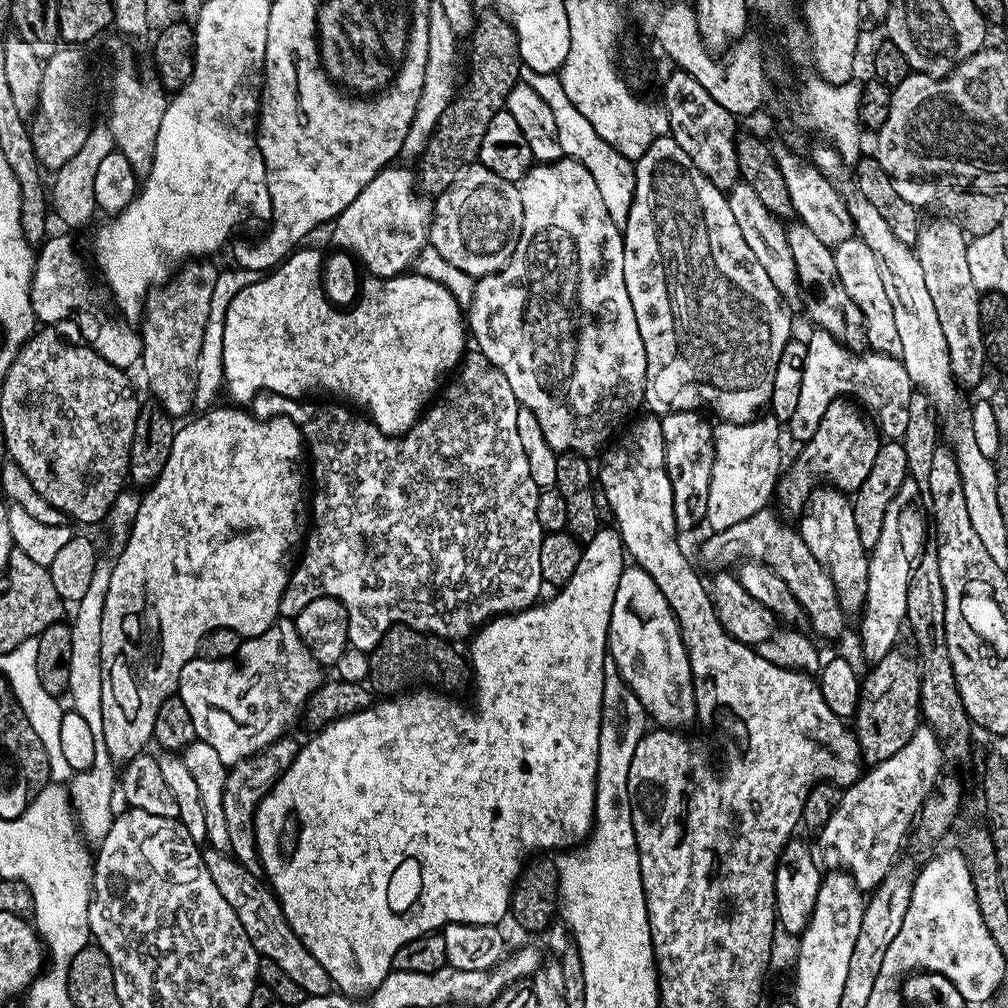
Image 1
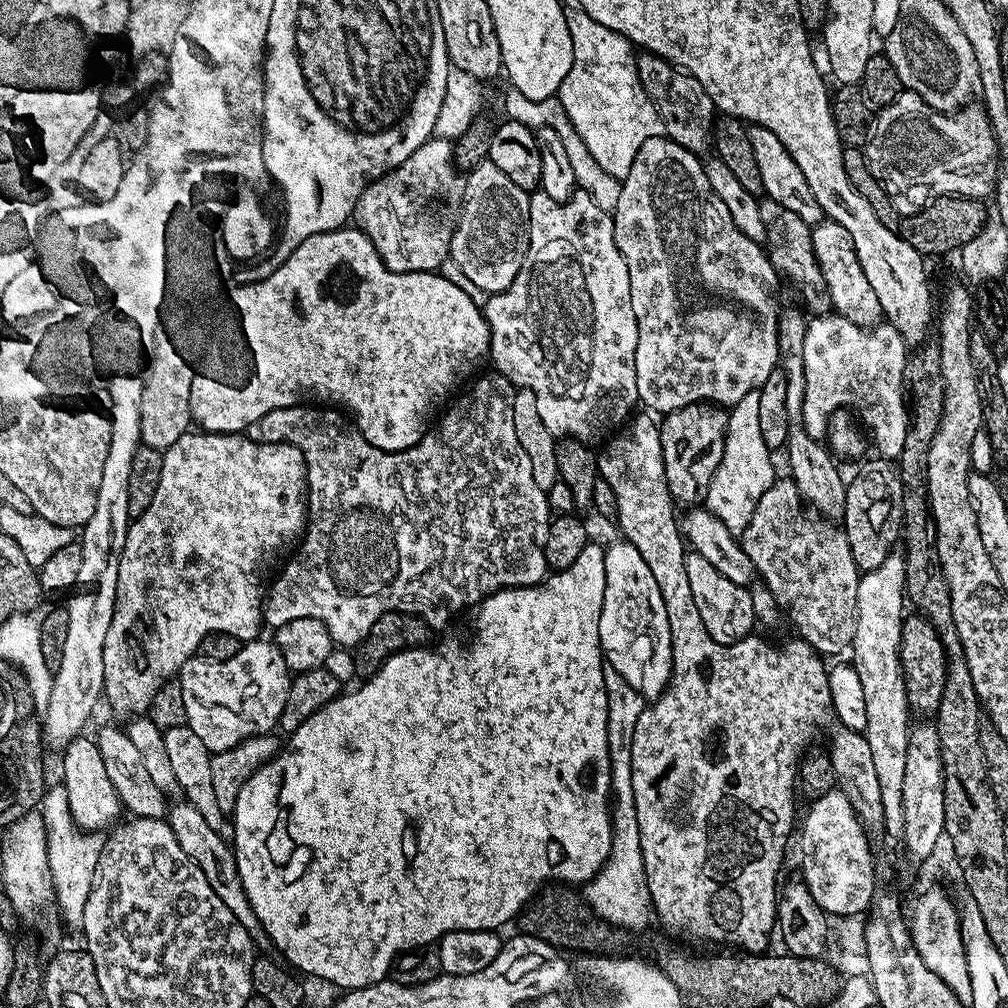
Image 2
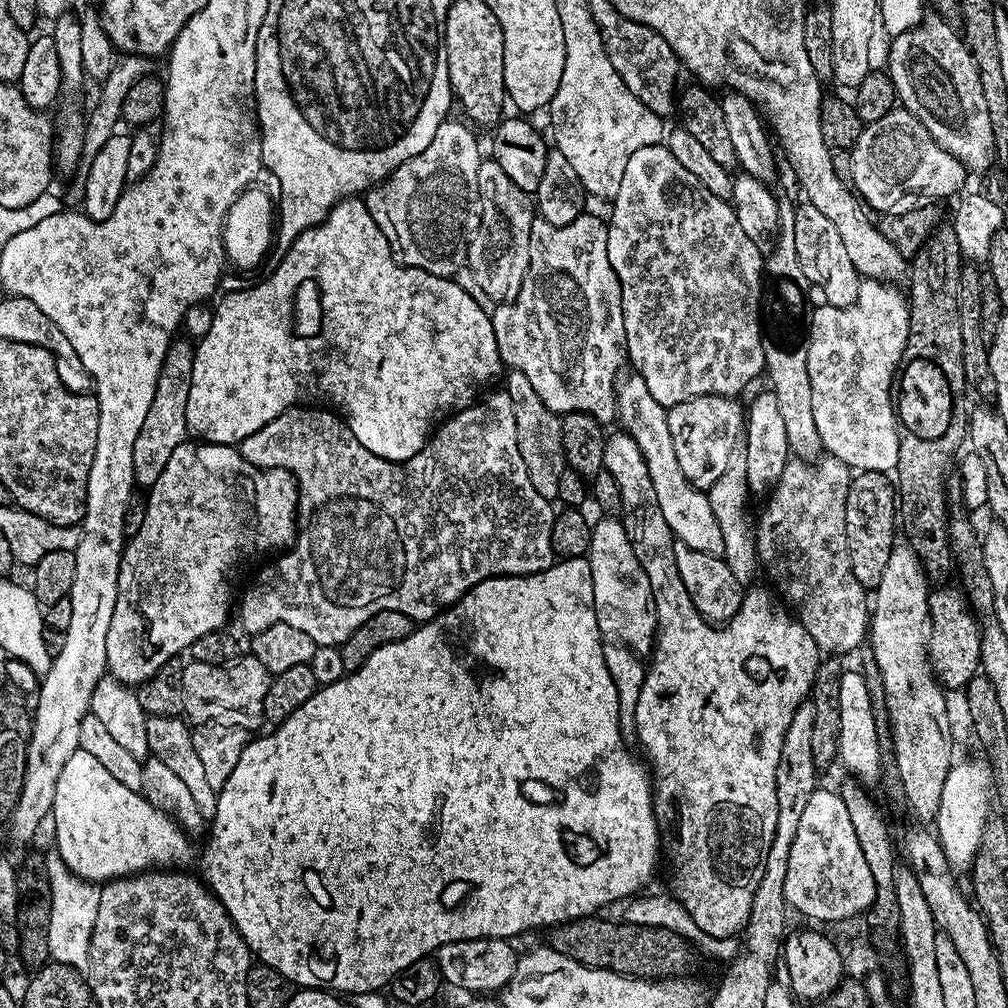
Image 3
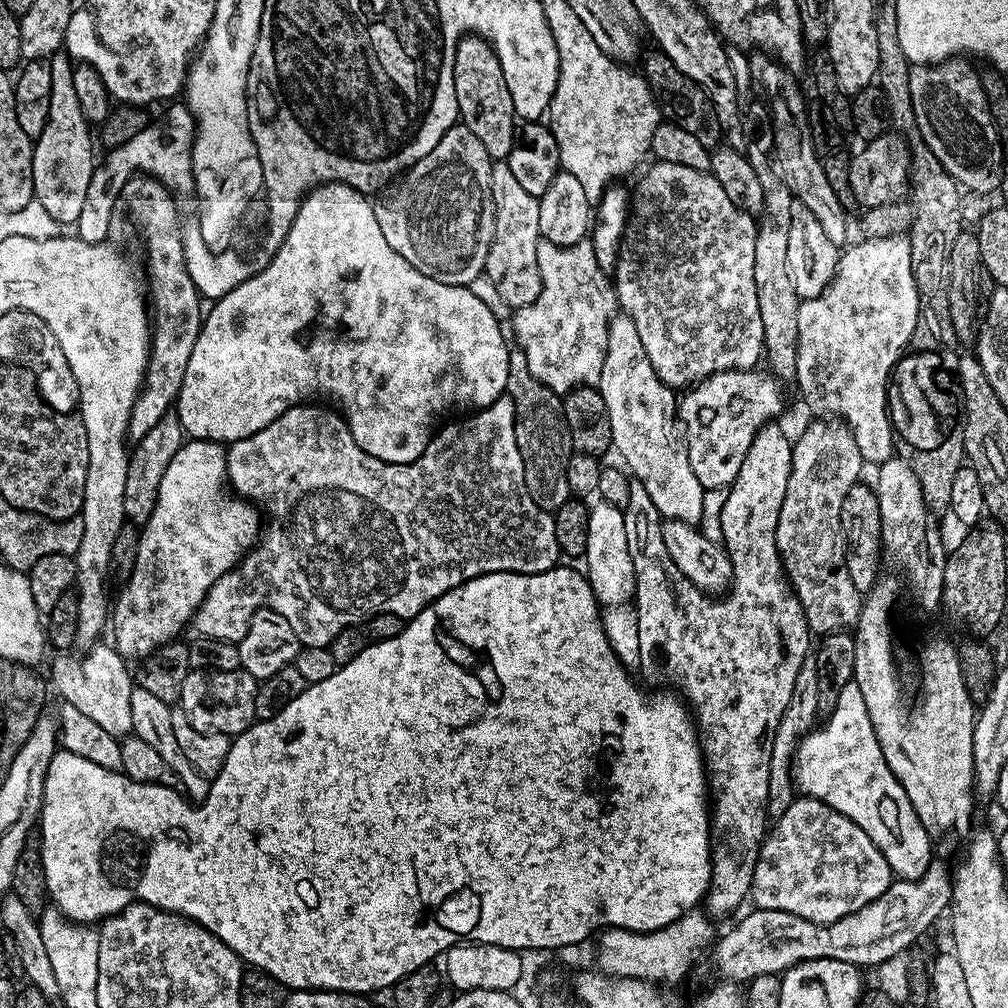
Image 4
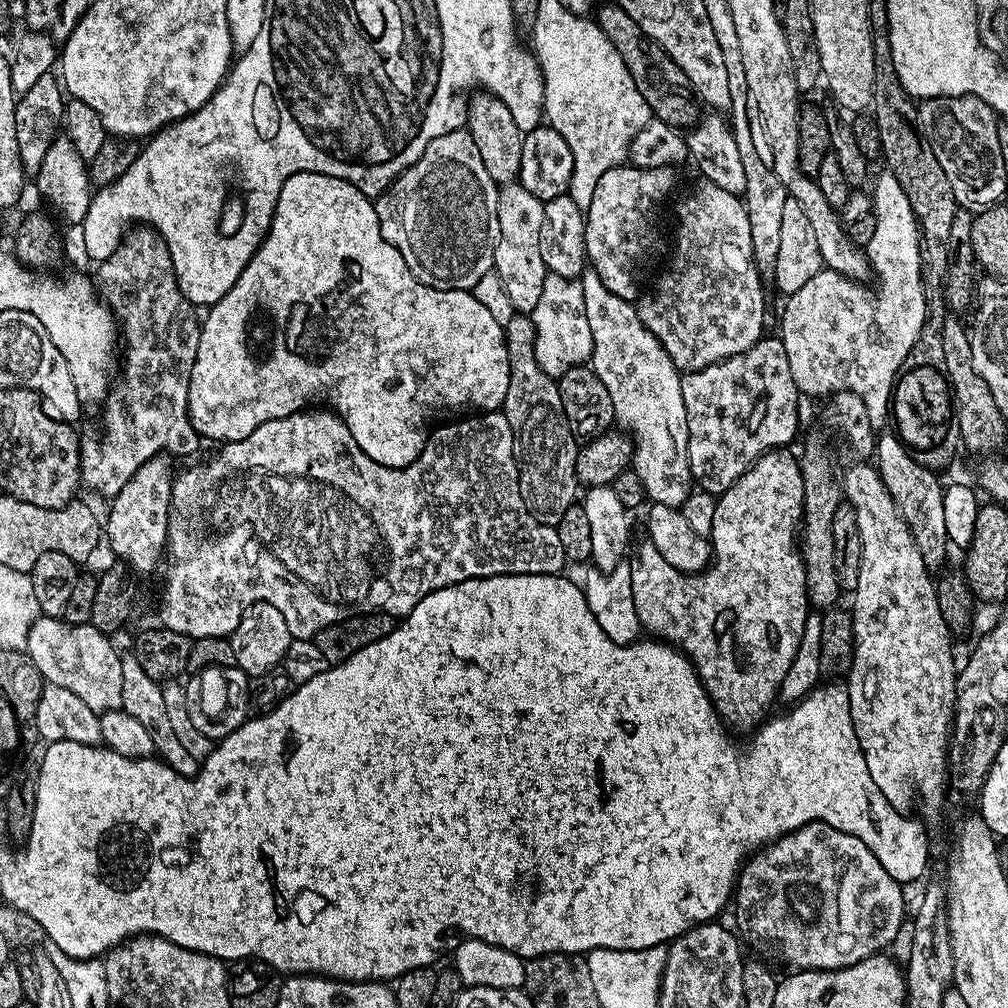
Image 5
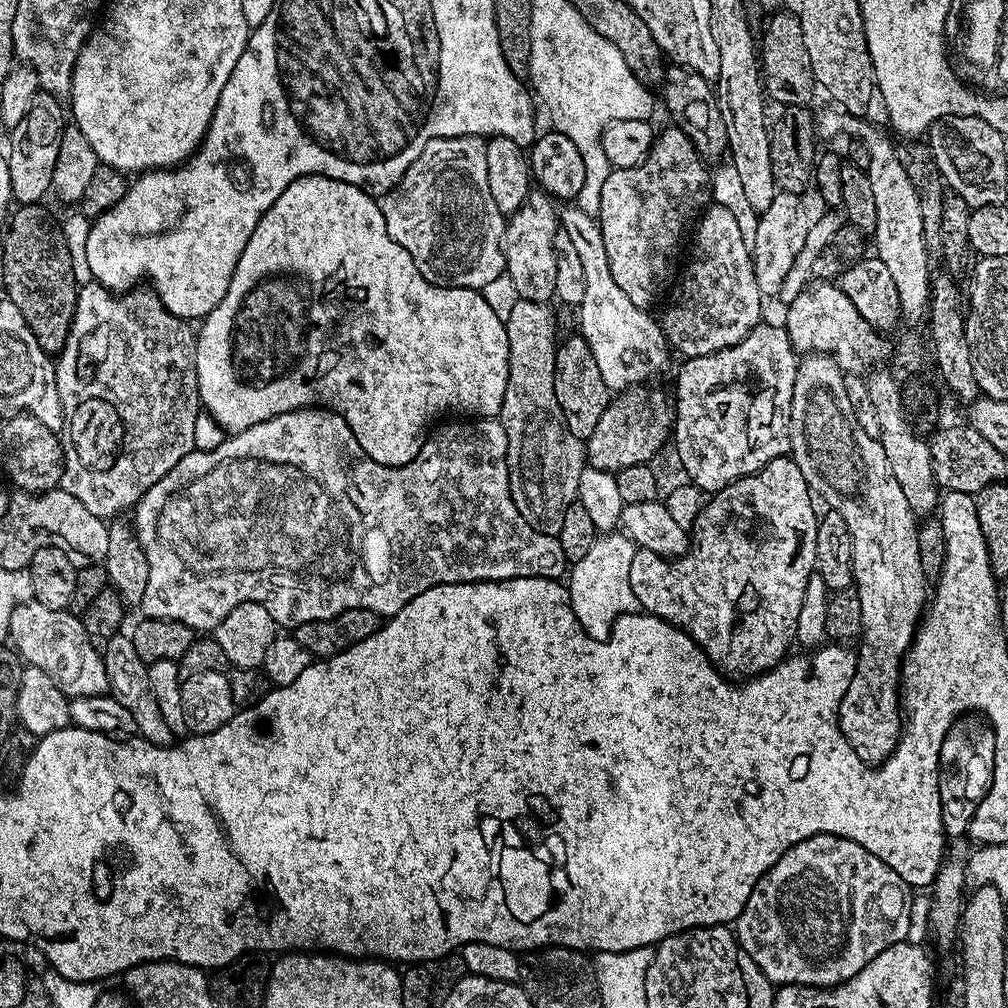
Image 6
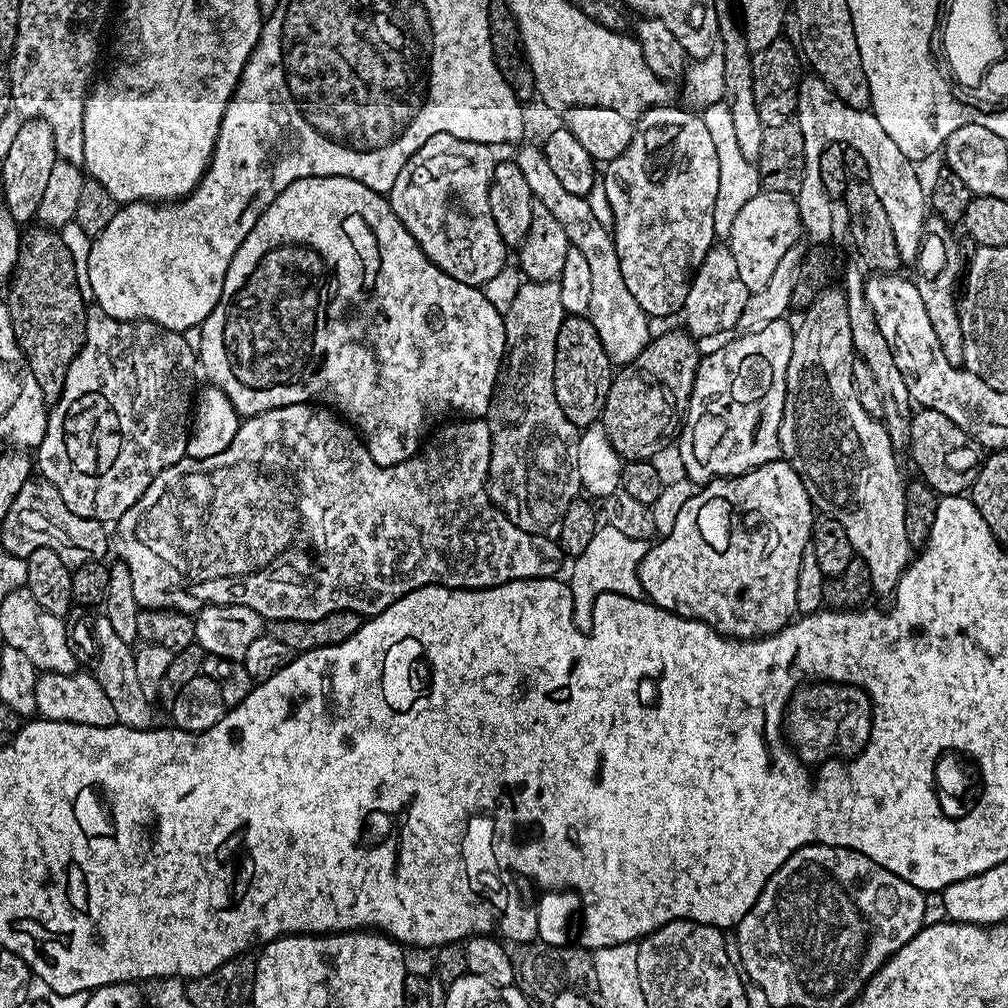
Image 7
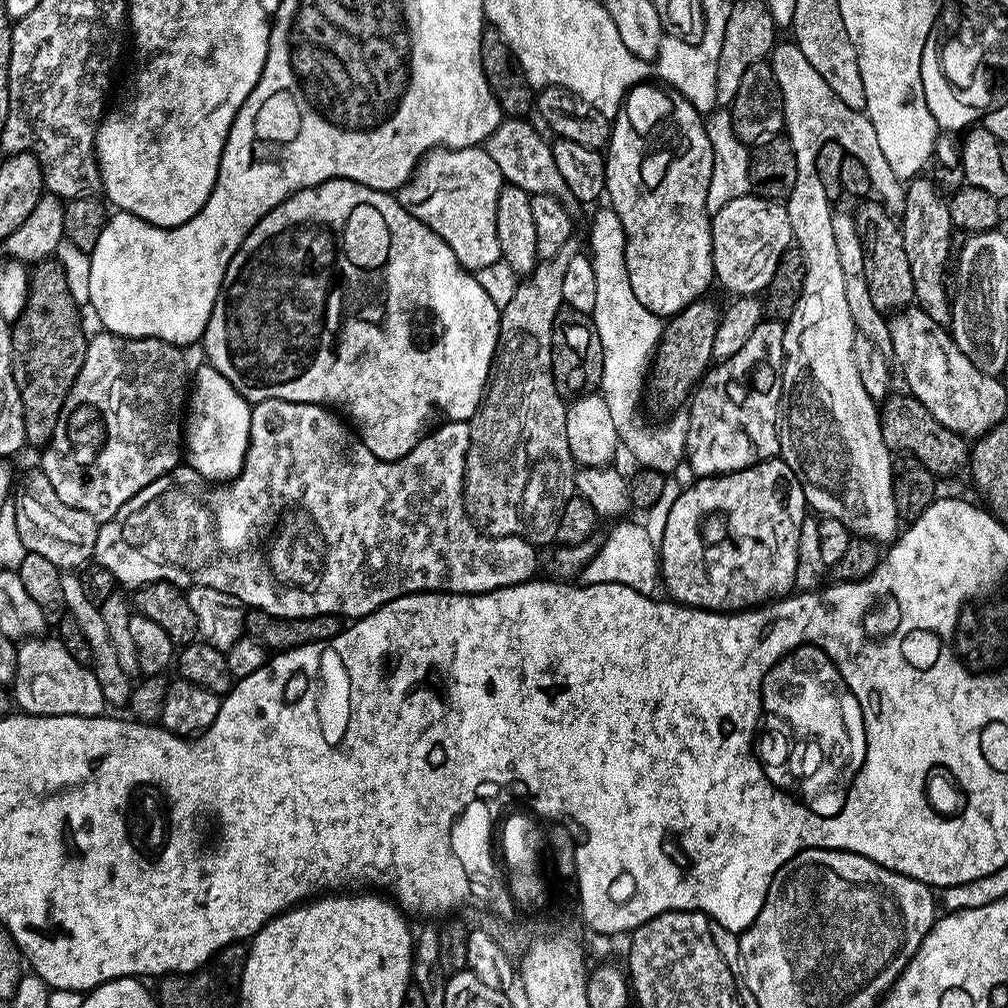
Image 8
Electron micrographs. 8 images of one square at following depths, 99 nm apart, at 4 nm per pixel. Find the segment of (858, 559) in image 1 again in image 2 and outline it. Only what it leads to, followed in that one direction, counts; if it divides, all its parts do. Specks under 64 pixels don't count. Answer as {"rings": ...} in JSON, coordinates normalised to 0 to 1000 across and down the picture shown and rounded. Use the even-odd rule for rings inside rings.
{"rings":[[[793,305],[791,306],[782,306],[779,310],[777,307],[772,313],[772,324],[774,326],[773,364],[776,366],[778,374],[782,376],[780,379],[780,407],[782,408],[782,439],[780,441],[780,449],[782,448],[782,464],[786,467],[783,468],[784,475],[790,479],[794,487],[795,496],[798,497],[799,501],[807,509],[813,510],[817,514],[826,514],[825,512],[833,514],[836,513],[837,503],[839,502],[839,476],[838,473],[833,473],[833,464],[831,462],[833,460],[830,459],[825,448],[813,437],[804,435],[804,431],[800,431],[798,420],[796,419],[796,399],[798,398],[798,388],[800,387],[798,360],[796,359],[796,339],[800,335],[802,323],[799,311]]]}

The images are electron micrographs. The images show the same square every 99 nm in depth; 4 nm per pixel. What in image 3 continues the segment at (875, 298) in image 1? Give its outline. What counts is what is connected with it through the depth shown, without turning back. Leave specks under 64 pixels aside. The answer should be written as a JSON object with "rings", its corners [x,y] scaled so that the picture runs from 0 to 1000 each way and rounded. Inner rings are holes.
{"rings":[[[801,200],[795,201],[790,206],[788,216],[788,244],[798,269],[799,279],[805,282],[817,282],[816,297],[822,302],[838,306],[846,302],[855,281],[855,275],[849,269],[847,260],[843,260],[843,252],[839,252],[839,244],[831,233],[827,220],[815,212],[808,203]]]}

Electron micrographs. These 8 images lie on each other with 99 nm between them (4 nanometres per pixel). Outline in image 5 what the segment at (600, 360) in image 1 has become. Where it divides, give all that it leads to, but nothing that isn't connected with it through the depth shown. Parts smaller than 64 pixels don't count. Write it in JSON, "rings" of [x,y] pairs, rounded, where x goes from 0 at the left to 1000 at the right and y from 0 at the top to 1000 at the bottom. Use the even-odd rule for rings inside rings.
{"rings":[[[546,272],[538,284],[538,296],[534,296],[534,304],[530,304],[526,313],[532,332],[530,351],[534,355],[534,363],[538,363],[544,373],[555,375],[562,371],[562,367],[574,365],[586,358],[589,335],[579,311],[579,284],[574,277],[563,278]]]}

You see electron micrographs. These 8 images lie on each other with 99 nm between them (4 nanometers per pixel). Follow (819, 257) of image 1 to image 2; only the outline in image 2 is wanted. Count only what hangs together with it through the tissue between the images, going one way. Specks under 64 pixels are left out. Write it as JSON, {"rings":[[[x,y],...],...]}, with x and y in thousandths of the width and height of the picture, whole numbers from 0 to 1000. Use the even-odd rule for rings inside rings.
{"rings":[[[755,197],[754,208],[762,259],[766,261],[767,267],[771,271],[779,270],[782,273],[783,280],[794,289],[794,294],[798,297],[799,302],[797,305],[803,311],[824,311],[827,306],[825,293],[821,290],[821,281],[815,276],[815,268],[810,259],[806,243],[806,226],[792,216],[792,212],[787,212],[786,209],[780,208],[780,204],[767,198]]]}

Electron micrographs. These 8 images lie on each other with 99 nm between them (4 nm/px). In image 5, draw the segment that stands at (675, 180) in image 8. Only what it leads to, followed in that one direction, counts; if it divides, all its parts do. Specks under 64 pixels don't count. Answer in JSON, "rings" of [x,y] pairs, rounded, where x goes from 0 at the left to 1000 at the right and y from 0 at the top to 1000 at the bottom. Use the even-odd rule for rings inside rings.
{"rings":[[[606,167],[593,177],[589,196],[581,199],[579,253],[586,269],[597,276],[597,284],[601,284],[605,292],[613,292],[613,296],[632,297],[631,261],[639,250],[639,237],[647,226],[651,202],[658,200],[671,179],[669,172],[667,167]]]}

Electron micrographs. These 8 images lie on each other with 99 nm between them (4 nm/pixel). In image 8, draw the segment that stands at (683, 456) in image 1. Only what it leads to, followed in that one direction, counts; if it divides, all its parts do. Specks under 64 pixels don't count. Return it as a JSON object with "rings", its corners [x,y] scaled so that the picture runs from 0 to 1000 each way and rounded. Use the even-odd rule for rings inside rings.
{"rings":[[[758,315],[748,327],[740,343],[732,351],[728,351],[723,357],[715,357],[709,363],[706,363],[698,370],[696,380],[689,386],[686,394],[685,402],[687,406],[682,406],[684,417],[684,431],[681,435],[681,460],[688,464],[691,473],[717,472],[720,468],[735,468],[737,464],[743,464],[745,460],[755,456],[765,456],[773,453],[774,450],[774,430],[772,428],[772,414],[776,408],[774,404],[774,373],[778,369],[778,321],[772,317]]]}

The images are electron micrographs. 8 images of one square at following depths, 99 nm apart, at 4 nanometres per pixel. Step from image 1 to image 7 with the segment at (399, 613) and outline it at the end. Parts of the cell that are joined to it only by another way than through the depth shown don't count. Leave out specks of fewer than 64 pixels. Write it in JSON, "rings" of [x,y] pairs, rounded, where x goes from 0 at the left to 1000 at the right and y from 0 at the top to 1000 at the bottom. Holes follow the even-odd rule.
{"rings":[[[293,401],[292,403],[280,403],[272,407],[264,407],[255,413],[245,414],[239,420],[236,431],[232,431],[232,438],[228,438],[228,442],[224,442],[224,446],[220,446],[220,450],[212,450],[199,456],[184,454],[178,456],[173,462],[161,466],[153,474],[153,478],[149,478],[149,482],[143,487],[141,494],[137,494],[137,498],[133,498],[133,502],[129,502],[129,506],[125,506],[125,510],[121,510],[118,516],[114,517],[113,548],[119,551],[116,553],[129,565],[129,571],[133,577],[133,593],[137,593],[140,603],[176,603],[177,606],[188,609],[197,607],[205,599],[239,599],[240,601],[248,601],[248,605],[252,605],[257,611],[262,612],[263,616],[314,615],[323,609],[334,607],[335,605],[356,607],[358,612],[368,613],[374,611],[379,605],[386,603],[391,597],[395,597],[395,593],[399,593],[416,583],[422,583],[424,579],[439,579],[442,583],[488,583],[492,579],[502,579],[506,575],[535,575],[537,573],[551,572],[555,568],[552,566],[555,565],[556,555],[558,555],[555,539],[551,535],[542,532],[531,532],[525,528],[519,528],[514,522],[510,522],[510,518],[506,518],[506,514],[501,508],[496,507],[484,495],[484,467],[486,466],[488,439],[486,438],[486,423],[483,416],[460,415],[457,418],[457,421],[442,422],[429,438],[426,436],[418,443],[417,447],[413,451],[408,452],[406,456],[400,456],[398,460],[392,460],[391,462],[379,462],[375,458],[371,458],[371,454],[367,454],[365,443],[362,442],[356,432],[334,410],[326,407],[324,404],[311,403],[310,401]]]}

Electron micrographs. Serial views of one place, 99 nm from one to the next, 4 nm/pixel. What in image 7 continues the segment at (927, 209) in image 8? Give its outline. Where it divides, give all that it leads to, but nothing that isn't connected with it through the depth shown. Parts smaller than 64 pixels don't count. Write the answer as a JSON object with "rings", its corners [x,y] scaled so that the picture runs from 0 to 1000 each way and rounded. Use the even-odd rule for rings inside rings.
{"rings":[[[925,212],[918,217],[917,235],[907,259],[907,265],[909,265],[907,281],[911,293],[915,296],[915,304],[919,304],[923,324],[926,325],[927,332],[931,334],[931,343],[935,343],[935,351],[938,351],[938,355],[943,361],[952,363],[956,359],[954,355],[954,319],[952,318],[952,303],[950,301],[950,283],[954,278],[954,258],[952,262],[952,242],[948,239],[948,234],[944,229],[942,223],[932,213]]]}

